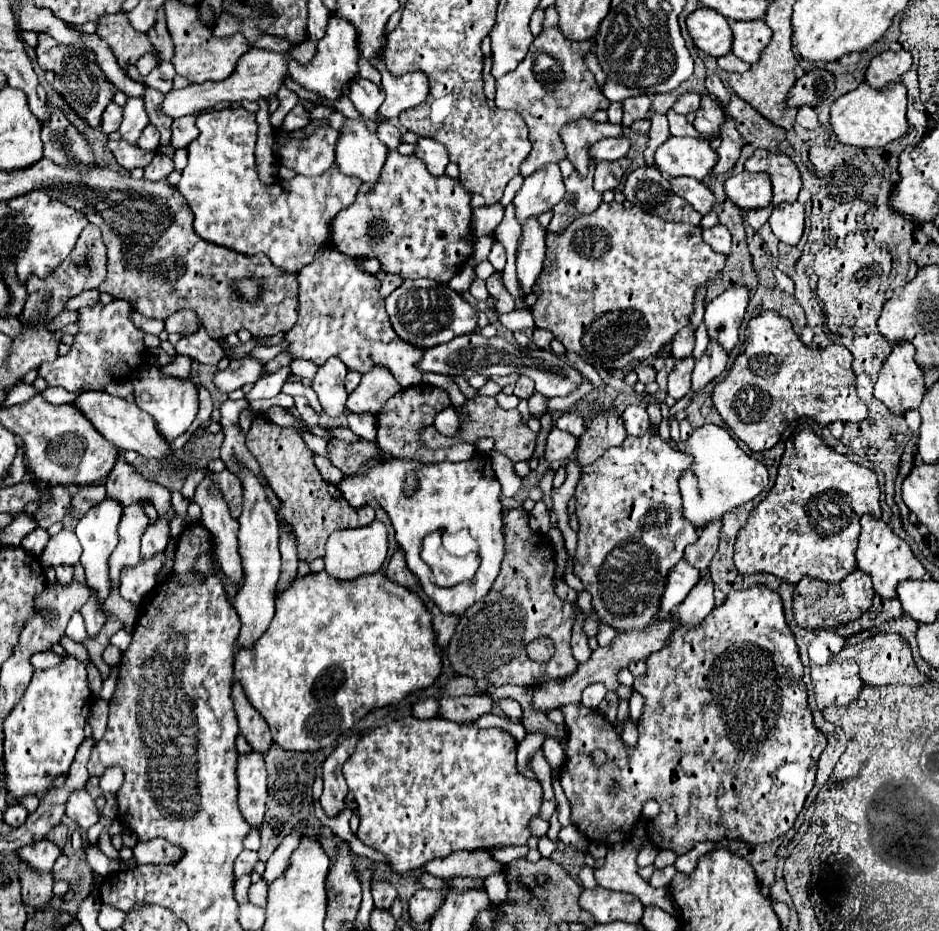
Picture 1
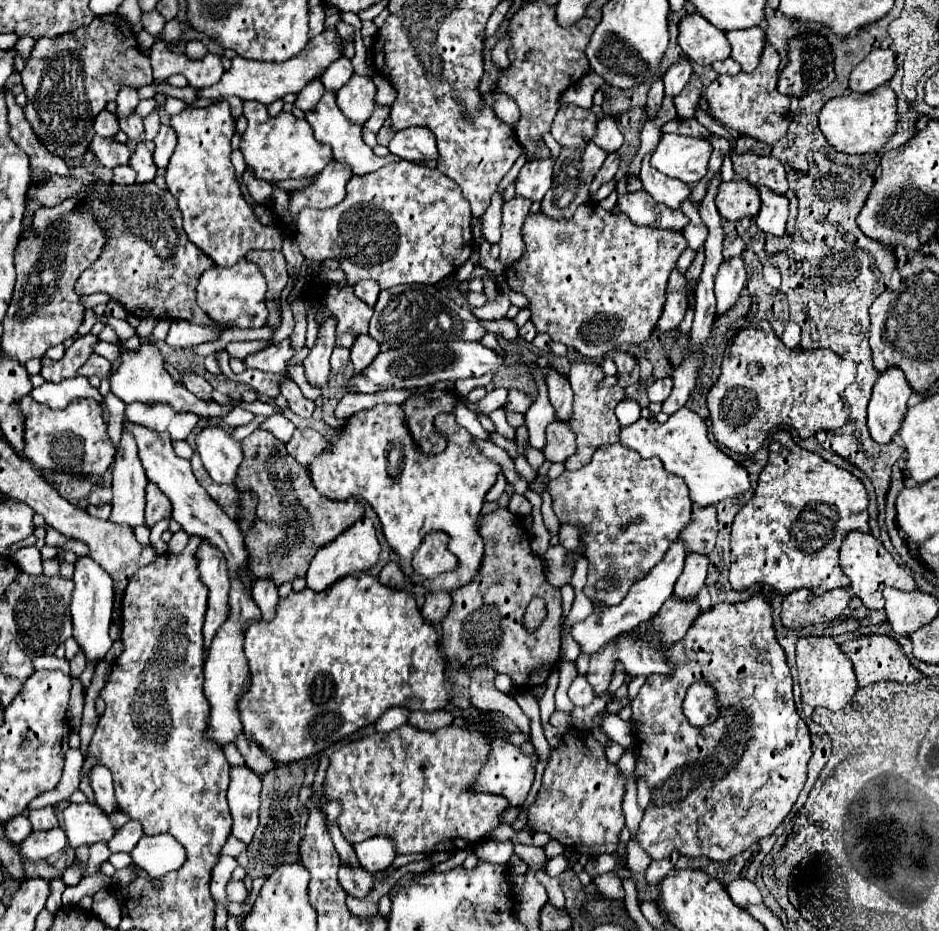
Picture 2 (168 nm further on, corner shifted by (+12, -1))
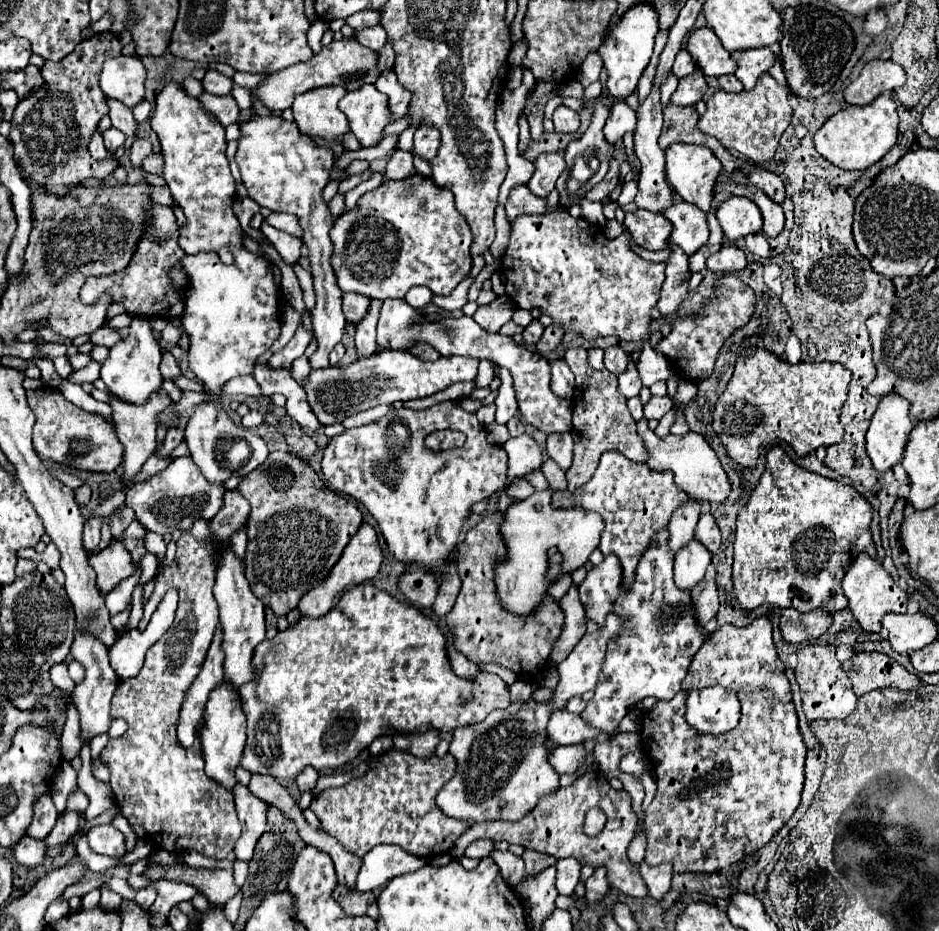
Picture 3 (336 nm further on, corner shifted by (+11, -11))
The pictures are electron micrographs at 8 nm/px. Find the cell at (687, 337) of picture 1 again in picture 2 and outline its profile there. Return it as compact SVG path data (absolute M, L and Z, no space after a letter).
M674 268L670 278L668 278L668 288L666 288L666 302L664 302L664 312L658 320L658 328L662 332L670 332L672 328L678 328L678 324L684 318L684 312L688 308L688 298L686 298L686 278L684 274Z

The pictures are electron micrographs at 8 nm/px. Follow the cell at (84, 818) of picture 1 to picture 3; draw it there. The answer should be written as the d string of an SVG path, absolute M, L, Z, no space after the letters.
M111 824L93 826L87 834L87 842L93 852L105 856L123 856L125 854L125 838Z

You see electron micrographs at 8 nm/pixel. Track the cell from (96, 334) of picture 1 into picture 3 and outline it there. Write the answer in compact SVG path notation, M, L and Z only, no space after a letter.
M123 313L113 318L107 319L105 322L105 326L114 329L120 329L123 327L130 326L131 321L132 321L132 317L129 314Z

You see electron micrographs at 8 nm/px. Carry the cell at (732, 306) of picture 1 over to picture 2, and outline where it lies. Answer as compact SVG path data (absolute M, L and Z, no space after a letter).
M742 256L724 258L718 268L716 280L714 280L714 294L718 300L718 304L716 304L718 316L728 312L736 304L740 290L744 286L744 280L746 280L746 270L744 270Z

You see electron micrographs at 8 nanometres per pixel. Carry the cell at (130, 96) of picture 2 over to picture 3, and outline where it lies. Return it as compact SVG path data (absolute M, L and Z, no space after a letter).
M121 56L107 60L101 70L101 90L105 96L119 100L127 108L143 102L145 66L137 56Z

